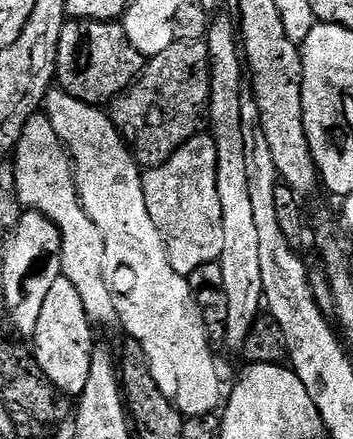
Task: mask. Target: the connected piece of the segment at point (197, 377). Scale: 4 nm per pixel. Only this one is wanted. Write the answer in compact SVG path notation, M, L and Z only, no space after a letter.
M56 87L44 98L42 109L48 112L47 124L51 125L57 142L66 150L74 166L76 196L80 198L80 208L84 211L87 224L92 224L100 232L105 255L104 277L117 309L119 327L124 328L140 344L148 360L146 368L152 374L161 398L168 400L169 397L176 404L177 411L185 413L183 416L188 419L215 414L221 408L222 393L220 397L220 373L216 370L216 357L208 342L208 327L196 308L196 302L192 300L187 280L170 267L164 243L148 217L141 166L137 165L111 116L103 108L82 103Z

